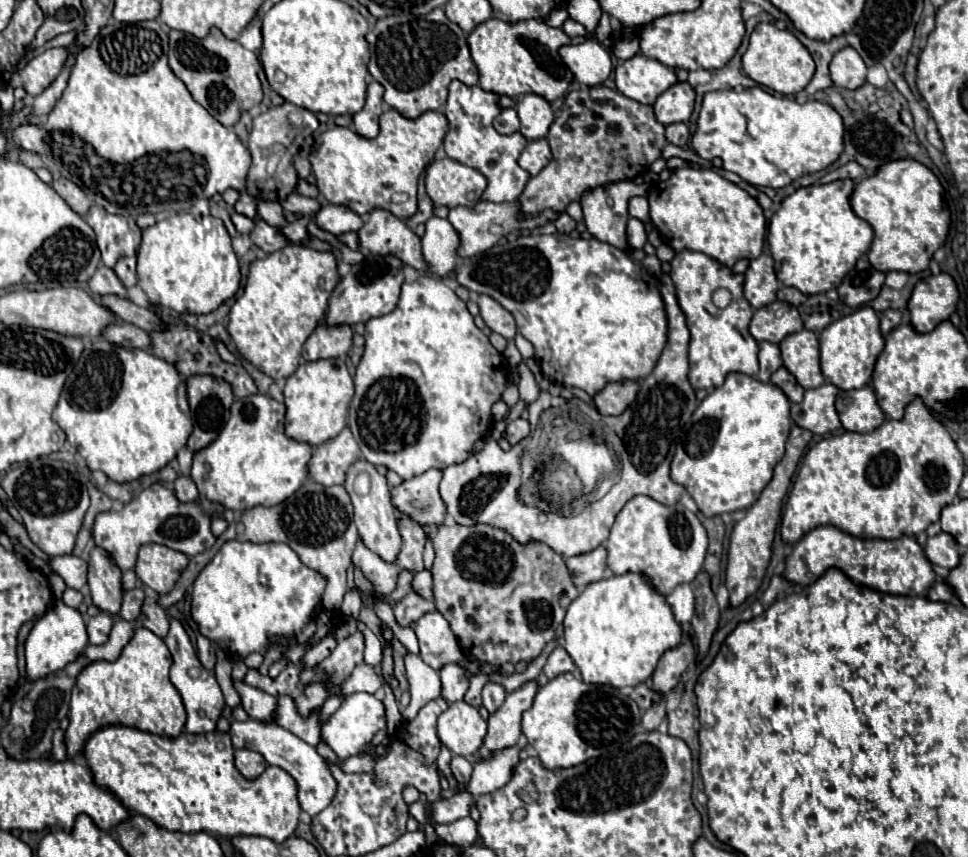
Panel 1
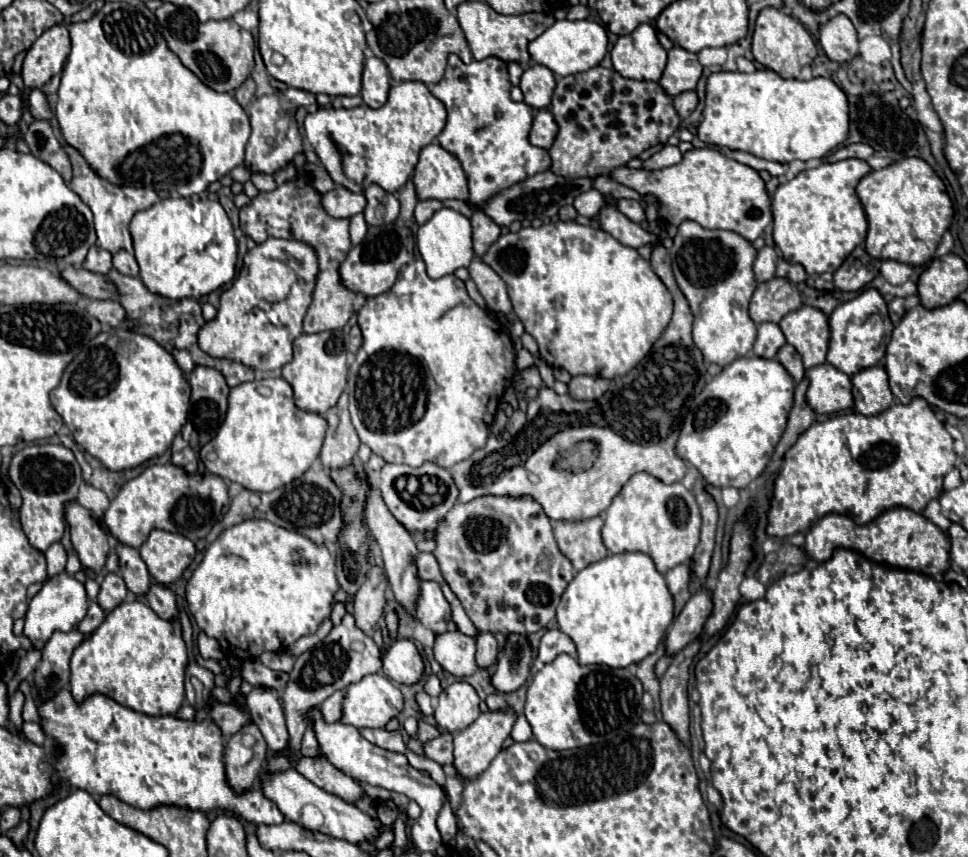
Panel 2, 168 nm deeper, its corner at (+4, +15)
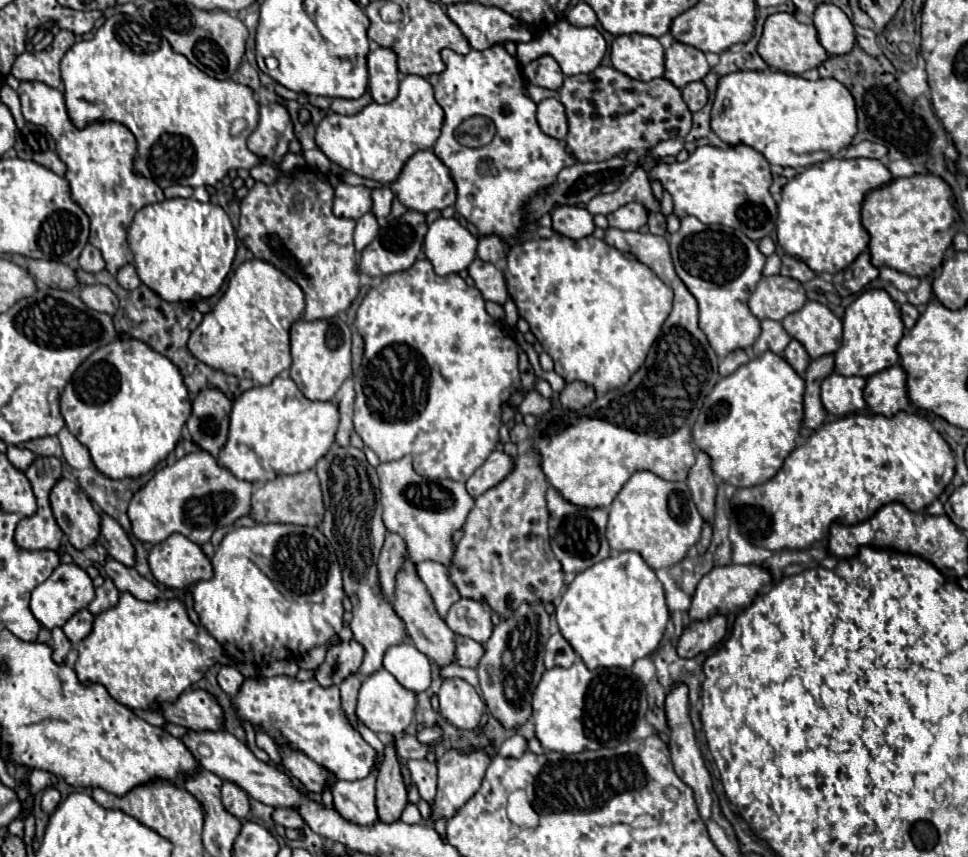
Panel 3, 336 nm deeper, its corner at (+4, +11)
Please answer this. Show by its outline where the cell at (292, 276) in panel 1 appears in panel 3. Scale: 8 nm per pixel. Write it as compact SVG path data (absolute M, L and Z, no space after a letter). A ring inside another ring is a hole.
M250 260L238 266L230 276L224 296L208 314L204 314L204 320L188 340L188 348L210 368L268 386L292 364L288 330L292 322L302 318L302 314L304 292L300 286L272 264Z

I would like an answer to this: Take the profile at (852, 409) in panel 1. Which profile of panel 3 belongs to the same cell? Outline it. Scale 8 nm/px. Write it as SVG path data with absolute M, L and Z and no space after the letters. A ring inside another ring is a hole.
M892 366L868 378L864 388L866 404L874 414L894 416L910 406L906 372L902 366Z

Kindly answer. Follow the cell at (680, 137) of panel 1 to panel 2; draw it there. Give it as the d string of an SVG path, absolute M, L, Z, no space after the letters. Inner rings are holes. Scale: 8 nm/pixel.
M684 92L674 98L674 108L682 120L690 116L690 112L696 108L696 104L698 104L698 98L694 92Z

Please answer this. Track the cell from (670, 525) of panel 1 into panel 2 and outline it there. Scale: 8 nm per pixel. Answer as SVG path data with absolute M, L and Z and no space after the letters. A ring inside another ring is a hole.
M634 474L626 486L612 500L606 510L602 540L610 554L620 552L644 552L648 554L658 572L666 574L678 564L686 564L700 542L700 506L692 492L680 482L662 484L650 474Z

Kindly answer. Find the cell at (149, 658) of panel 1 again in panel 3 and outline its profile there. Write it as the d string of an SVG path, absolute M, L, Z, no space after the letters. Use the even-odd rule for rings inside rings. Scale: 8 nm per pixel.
M122 592L114 608L94 616L90 634L78 644L78 654L74 670L80 682L100 682L116 702L132 710L150 710L156 704L174 702L186 688L196 684L210 666L232 664L208 630L188 618L178 598L144 602L130 592Z

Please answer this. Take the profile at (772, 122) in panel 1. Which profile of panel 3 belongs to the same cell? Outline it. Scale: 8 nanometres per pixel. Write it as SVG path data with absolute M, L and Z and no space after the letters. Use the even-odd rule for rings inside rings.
M740 70L728 76L722 76L716 90L716 100L712 106L712 130L726 144L748 144L764 154L770 164L806 168L822 160L832 158L842 148L850 146L856 134L856 104L850 90L834 78L820 78L816 82L802 76L784 74L784 72L752 72Z

